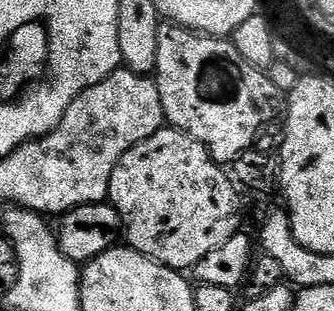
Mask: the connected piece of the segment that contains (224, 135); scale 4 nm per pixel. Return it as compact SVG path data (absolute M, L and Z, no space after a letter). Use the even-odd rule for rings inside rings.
M169 22L163 23L158 29L158 49L156 50L156 66L153 75L156 77L156 83L160 90L160 102L164 106L164 114L166 115L166 124L172 128L179 128L184 134L188 134L192 138L196 138L196 142L204 145L210 151L210 157L217 160L223 166L233 165L234 161L245 152L251 151L255 147L254 144L258 140L258 135L273 122L279 119L280 104L278 108L278 100L280 93L276 90L276 86L272 86L269 75L263 69L256 66L248 66L248 62L244 62L244 58L240 58L240 54L236 50L236 46L229 39L220 36L203 36L200 32L192 32L188 28L180 28L177 24Z

